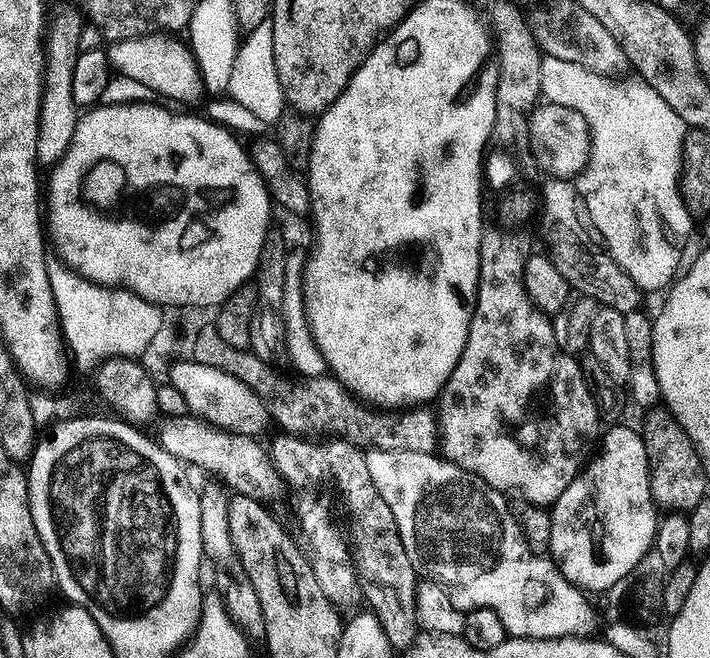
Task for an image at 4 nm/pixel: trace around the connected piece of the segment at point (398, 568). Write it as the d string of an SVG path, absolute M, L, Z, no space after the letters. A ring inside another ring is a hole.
M282 432L282 440L272 438L270 444L276 447L276 457L272 462L283 481L289 478L288 472L297 475L300 466L310 476L317 478L318 474L323 474L324 481L332 481L335 491L344 494L348 518L348 547L354 568L358 570L357 577L380 585L394 586L404 607L415 611L418 577L405 547L402 546L394 514L391 513L390 506L383 501L370 477L363 449L339 438L322 440L322 448L314 448L314 440L306 446L306 438L285 432Z

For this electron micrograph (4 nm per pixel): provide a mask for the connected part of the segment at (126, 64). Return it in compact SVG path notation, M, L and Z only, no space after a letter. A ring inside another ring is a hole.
M149 34L129 40L118 40L107 45L108 63L128 80L157 92L165 101L177 100L180 104L196 104L205 95L203 78L192 55L192 49L172 34Z

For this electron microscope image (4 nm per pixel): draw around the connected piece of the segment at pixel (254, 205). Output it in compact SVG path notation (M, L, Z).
M109 102L101 103L99 106L93 106L83 113L77 119L76 129L74 130L74 138L70 142L70 146L66 150L66 154L56 165L51 169L52 177L49 178L48 184L46 180L46 236L56 247L55 255L63 260L73 272L77 272L80 276L85 276L87 280L92 280L96 284L103 284L110 288L127 288L129 292L138 294L144 300L149 300L150 303L157 306L170 307L217 307L226 298L230 298L230 294L234 294L234 290L238 290L243 284L249 283L255 277L256 267L258 266L258 258L264 249L264 243L270 239L268 232L268 223L272 220L272 211L274 205L272 197L268 194L268 184L264 177L260 176L252 164L252 157L249 149L239 144L230 133L224 128L219 128L212 120L203 120L200 116L179 116L176 112L171 112L163 103L160 104L108 104Z

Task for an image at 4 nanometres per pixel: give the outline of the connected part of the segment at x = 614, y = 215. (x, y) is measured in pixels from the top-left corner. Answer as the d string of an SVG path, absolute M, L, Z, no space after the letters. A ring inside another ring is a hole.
M545 55L541 62L541 86L540 96L547 103L557 104L558 106L570 106L574 110L578 110L578 114L582 114L582 118L586 118L586 126L588 133L592 139L592 149L588 155L588 164L581 172L574 177L569 185L564 188L564 192L568 192L568 201L581 202L588 204L588 208L592 208L592 217L590 220L596 220L596 228L600 228L600 232L604 232L604 236L608 236L608 240L602 245L605 252L616 252L616 257L612 260L626 274L630 274L630 278L639 286L645 293L656 292L667 289L669 285L677 279L679 258L681 257L682 248L689 243L688 235L692 232L692 223L694 217L688 211L688 207L684 205L683 198L680 197L680 170L682 167L682 157L684 154L684 138L686 135L686 125L682 118L675 113L674 109L662 100L657 90L654 90L641 78L633 78L634 80L611 80L608 76L600 76L599 71L589 70L582 67L581 64L574 62L566 62L562 58L554 58L550 55Z

